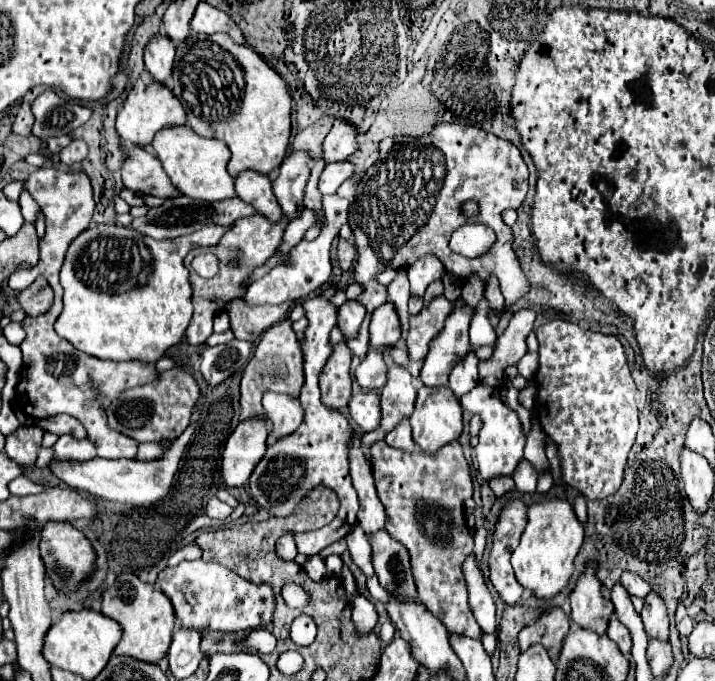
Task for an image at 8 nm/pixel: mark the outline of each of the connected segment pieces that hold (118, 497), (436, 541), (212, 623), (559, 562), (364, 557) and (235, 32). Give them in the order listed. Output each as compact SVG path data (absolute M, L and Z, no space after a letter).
M190 423L185 431L177 438L177 442L157 460L107 460L107 458L93 458L85 464L69 464L69 462L51 462L49 468L53 470L53 474L63 480L65 484L73 486L73 488L81 488L93 496L99 496L103 500L113 500L113 502L121 502L133 508L141 508L141 506L153 506L157 502L161 502L173 486L173 478L177 474L179 468L179 460L183 454L183 448L189 443L197 428L196 423Z
M381 440L371 446L371 460L373 460L377 496L379 496L381 504L385 506L385 514L387 514L385 530L389 532L391 538L395 538L397 542L401 542L403 546L409 548L409 554L413 560L413 576L415 576L415 584L417 584L421 602L427 606L427 610L433 616L437 616L445 624L445 628L451 634L481 640L483 630L475 622L475 618L469 610L467 588L461 578L461 560L465 560L465 556L473 550L473 536L467 530L465 510L463 510L463 502L467 498L471 498L471 494L473 494L473 482L471 482L467 460L461 452L461 444L449 442L443 448L439 448L435 454L429 454L429 452L423 452L421 448L415 448L413 452L399 450Z
M181 562L173 568L165 568L157 578L161 590L171 598L175 618L181 628L211 632L251 632L265 628L273 622L275 612L275 590L265 582L251 582L239 574L227 570L215 562Z
M543 498L527 510L527 526L519 546L513 550L511 564L517 580L539 598L551 598L565 588L573 574L573 558L583 542L583 524L575 516L573 506L563 498Z
M355 526L347 538L347 544L349 544L349 552L351 552L351 558L353 562L365 572L365 576L375 576L375 568L373 568L373 554L371 554L371 544L367 540L367 536L363 534L363 530L359 526Z
M199 2L193 18L191 18L191 30L193 32L205 32L205 34L213 34L213 32L225 32L229 34L237 44L243 44L243 34L239 30L239 26L219 8L207 4L207 2Z

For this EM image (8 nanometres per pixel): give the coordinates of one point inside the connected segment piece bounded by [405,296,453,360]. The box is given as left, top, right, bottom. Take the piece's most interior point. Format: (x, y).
(424, 327)

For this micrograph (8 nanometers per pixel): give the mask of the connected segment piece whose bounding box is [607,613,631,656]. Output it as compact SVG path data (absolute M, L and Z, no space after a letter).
M613 613L608 621L607 634L613 642L617 642L619 650L629 656L631 654L631 640L629 640L629 630L619 622L617 614Z

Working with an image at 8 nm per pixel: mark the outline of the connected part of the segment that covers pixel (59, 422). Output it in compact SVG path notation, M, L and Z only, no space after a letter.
M57 414L57 416L51 416L51 418L45 418L43 422L39 422L41 428L45 428L47 432L55 432L57 436L63 436L63 434L71 434L73 438L77 440L83 440L85 438L85 428L83 424L69 416L69 414Z

